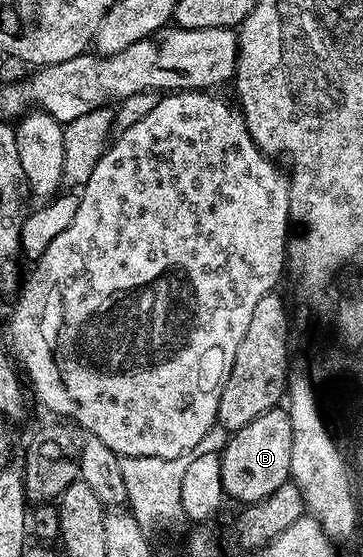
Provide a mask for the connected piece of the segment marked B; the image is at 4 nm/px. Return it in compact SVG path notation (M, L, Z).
M274 407L268 413L260 413L252 425L244 425L244 429L233 432L221 451L221 458L220 477L230 499L239 499L242 505L253 505L276 493L276 489L290 479L292 421L289 410Z

